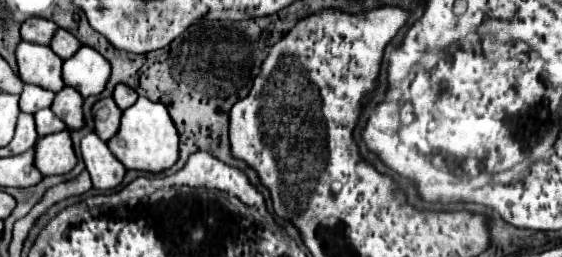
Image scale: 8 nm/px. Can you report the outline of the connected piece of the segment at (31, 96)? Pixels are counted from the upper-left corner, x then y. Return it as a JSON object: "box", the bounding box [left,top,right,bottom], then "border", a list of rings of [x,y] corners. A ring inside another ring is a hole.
{"box":[20,83,54,113],"border":[[[24,83],[24,89],[20,93],[20,111],[24,113],[36,113],[38,109],[50,107],[54,99],[54,93],[48,89],[42,89],[38,85]]]}

